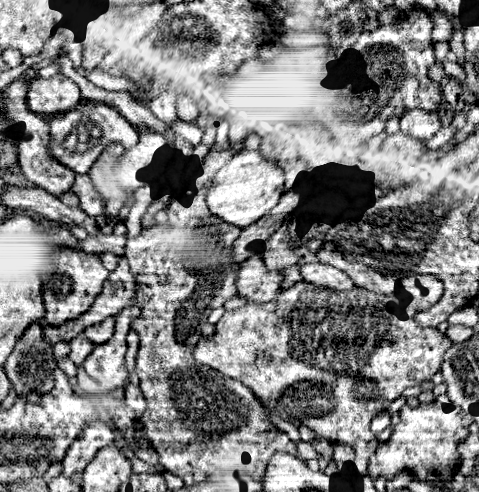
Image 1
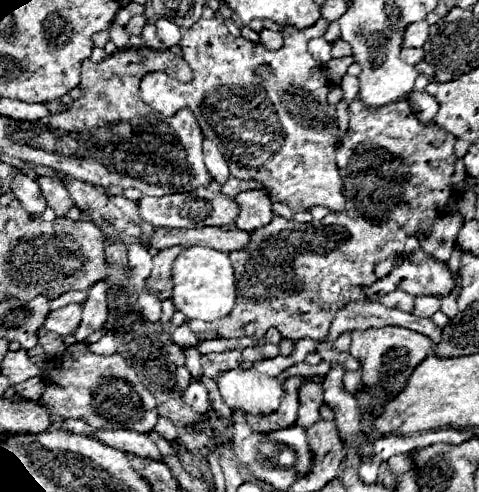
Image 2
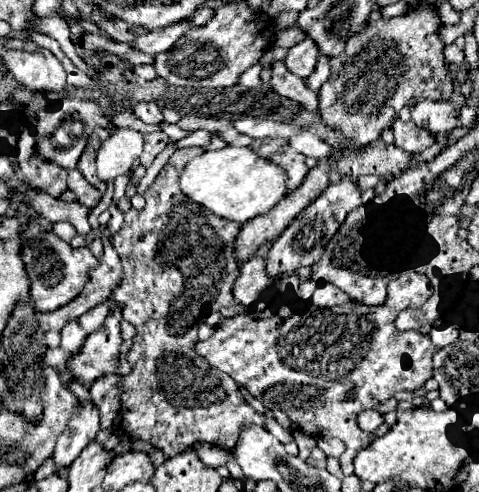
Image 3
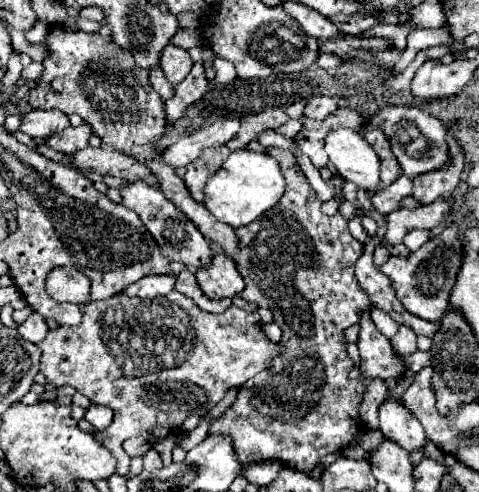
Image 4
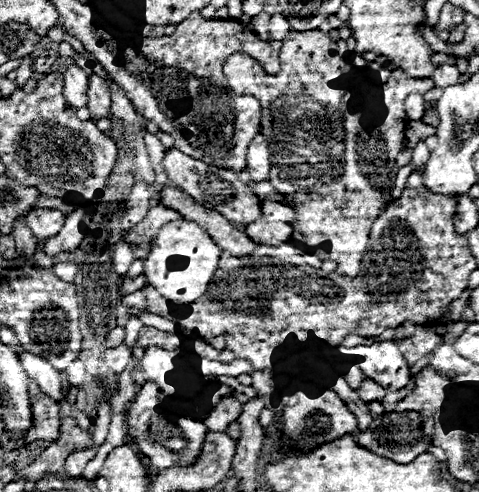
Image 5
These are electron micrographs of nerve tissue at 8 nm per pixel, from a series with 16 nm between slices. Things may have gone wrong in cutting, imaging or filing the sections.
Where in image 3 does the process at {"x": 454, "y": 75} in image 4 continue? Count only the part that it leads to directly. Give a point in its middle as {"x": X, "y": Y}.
{"x": 45, "y": 71}

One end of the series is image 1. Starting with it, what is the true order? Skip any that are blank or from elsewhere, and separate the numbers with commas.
1, 5, 2, 3, 4

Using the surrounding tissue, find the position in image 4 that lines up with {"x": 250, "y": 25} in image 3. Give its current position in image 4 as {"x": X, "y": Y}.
{"x": 224, "y": 15}

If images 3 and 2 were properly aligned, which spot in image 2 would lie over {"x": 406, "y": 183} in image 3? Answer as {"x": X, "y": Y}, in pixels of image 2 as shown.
{"x": 87, "y": 171}

